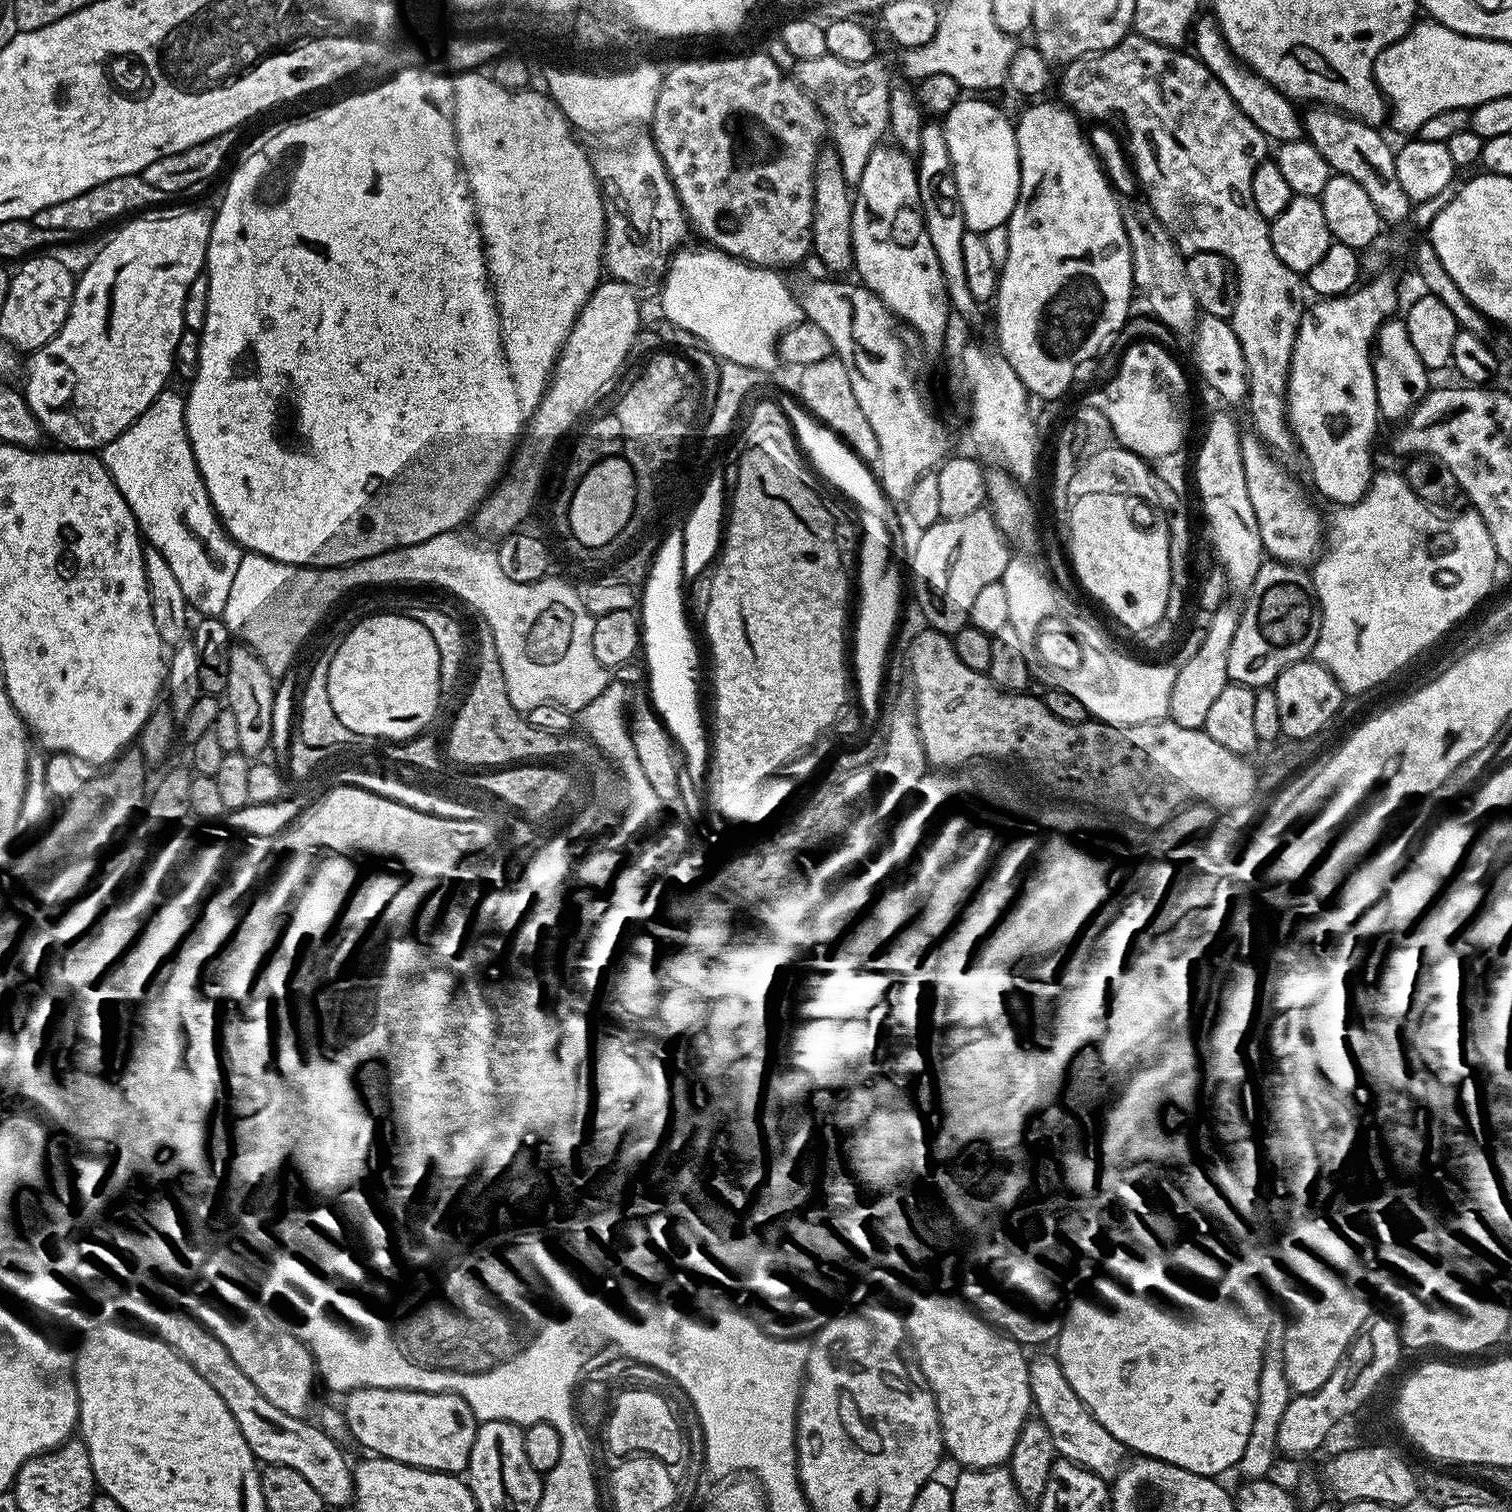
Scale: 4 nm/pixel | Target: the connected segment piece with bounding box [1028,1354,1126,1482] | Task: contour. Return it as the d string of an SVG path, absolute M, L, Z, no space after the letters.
M1055 1355L1033 1359L1028 1366L1028 1381L1035 1415L1044 1423L1046 1430L1050 1430L1057 1453L1065 1460L1089 1468L1098 1478L1109 1482L1115 1480L1126 1460L1125 1446L1106 1430L1106 1426L1102 1426L1102 1422L1098 1422L1098 1418L1094 1418L1078 1394L1074 1394L1074 1386L1066 1380Z

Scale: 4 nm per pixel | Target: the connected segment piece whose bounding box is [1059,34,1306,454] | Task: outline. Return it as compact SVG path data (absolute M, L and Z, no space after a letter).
M1129 34L1110 50L1099 53L1095 57L1097 60L1089 59L1085 63L1082 82L1076 81L1076 67L1072 63L1063 65L1059 99L1077 117L1085 121L1096 120L1092 122L1115 130L1122 140L1124 135L1123 143L1143 195L1185 257L1213 252L1222 254L1234 266L1238 278L1238 302L1230 323L1248 367L1246 407L1256 427L1253 428L1255 435L1273 453L1281 454L1294 448L1288 423L1288 373L1300 320L1306 311L1306 304L1300 301L1300 295L1305 295L1306 284L1301 273L1290 270L1290 266L1274 254L1269 221L1264 220L1254 206L1252 179L1256 167L1269 155L1268 137L1260 133L1258 126L1254 126L1242 110L1238 110L1234 98L1226 94L1222 82L1210 74L1208 67L1195 55L1187 56L1186 53L1163 48L1144 36Z

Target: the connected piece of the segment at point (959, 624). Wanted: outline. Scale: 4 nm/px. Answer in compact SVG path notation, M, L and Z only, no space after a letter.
M987 507L974 510L962 518L941 518L934 526L923 529L912 552L912 588L916 591L916 604L928 619L927 627L945 634L961 632L969 623L968 611L974 606L974 597L990 582L1000 580L1010 559L1010 545L998 530Z

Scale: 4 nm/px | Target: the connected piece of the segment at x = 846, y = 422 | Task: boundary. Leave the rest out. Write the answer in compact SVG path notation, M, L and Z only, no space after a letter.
M835 355L828 356L822 362L814 362L799 369L798 375L800 375L798 396L804 408L820 424L835 432L863 461L879 461L878 438L874 438L874 430L866 419L866 414L862 414L862 406L858 406L858 398L854 398L854 389L850 386L850 374L841 360Z

